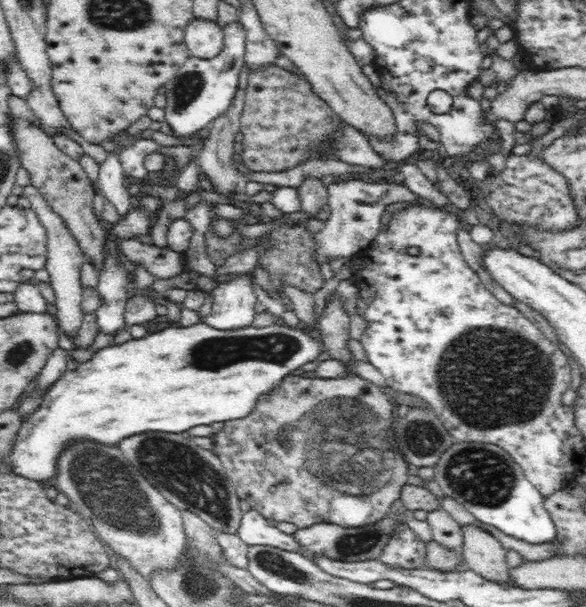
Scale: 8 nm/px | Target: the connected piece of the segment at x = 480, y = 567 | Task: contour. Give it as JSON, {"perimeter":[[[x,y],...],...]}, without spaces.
{"perimeter":[[[462,526],[464,543],[461,553],[465,567],[497,584],[509,586],[506,548],[480,526]]]}

